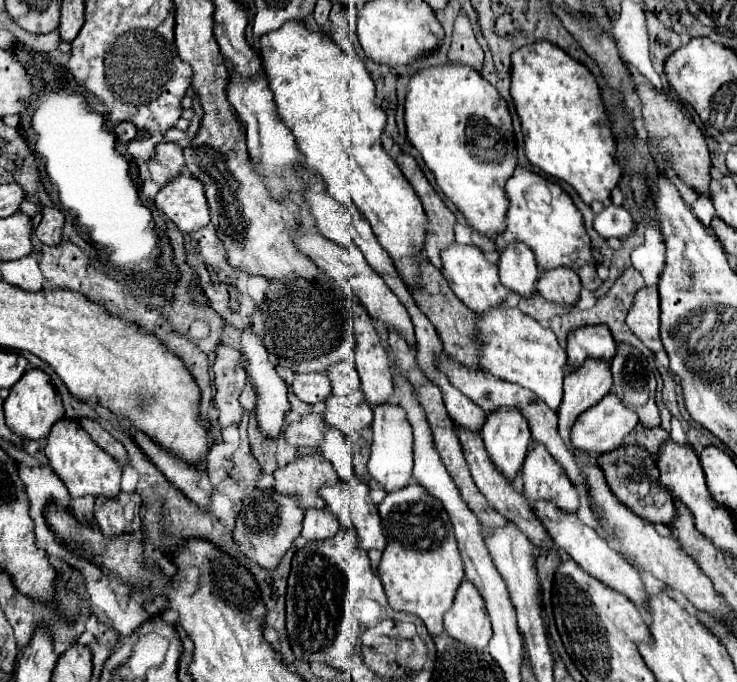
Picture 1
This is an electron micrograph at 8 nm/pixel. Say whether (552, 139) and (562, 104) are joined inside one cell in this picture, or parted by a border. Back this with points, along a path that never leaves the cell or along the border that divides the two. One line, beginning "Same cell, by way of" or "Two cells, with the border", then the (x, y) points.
Same cell, by way of (561, 121)

